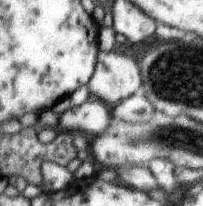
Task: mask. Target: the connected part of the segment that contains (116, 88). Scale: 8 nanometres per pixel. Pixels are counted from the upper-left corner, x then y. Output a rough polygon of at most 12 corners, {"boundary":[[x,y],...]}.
{"boundary":[[103,51],[90,93],[114,107],[144,86],[142,65]]}

